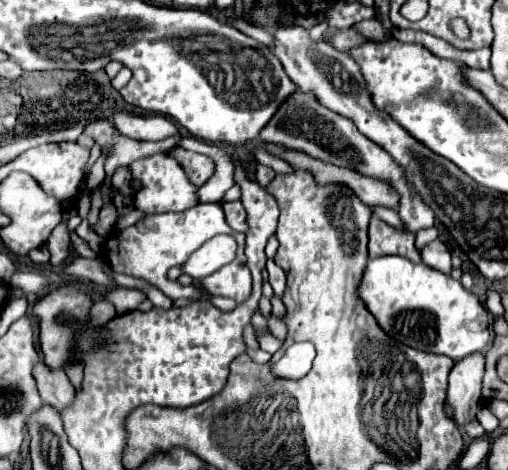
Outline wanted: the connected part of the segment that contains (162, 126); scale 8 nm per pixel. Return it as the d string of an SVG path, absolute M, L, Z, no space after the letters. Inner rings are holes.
M121 111L113 115L113 121L121 135L137 141L161 141L177 133L175 123L161 114L150 113L143 117Z

